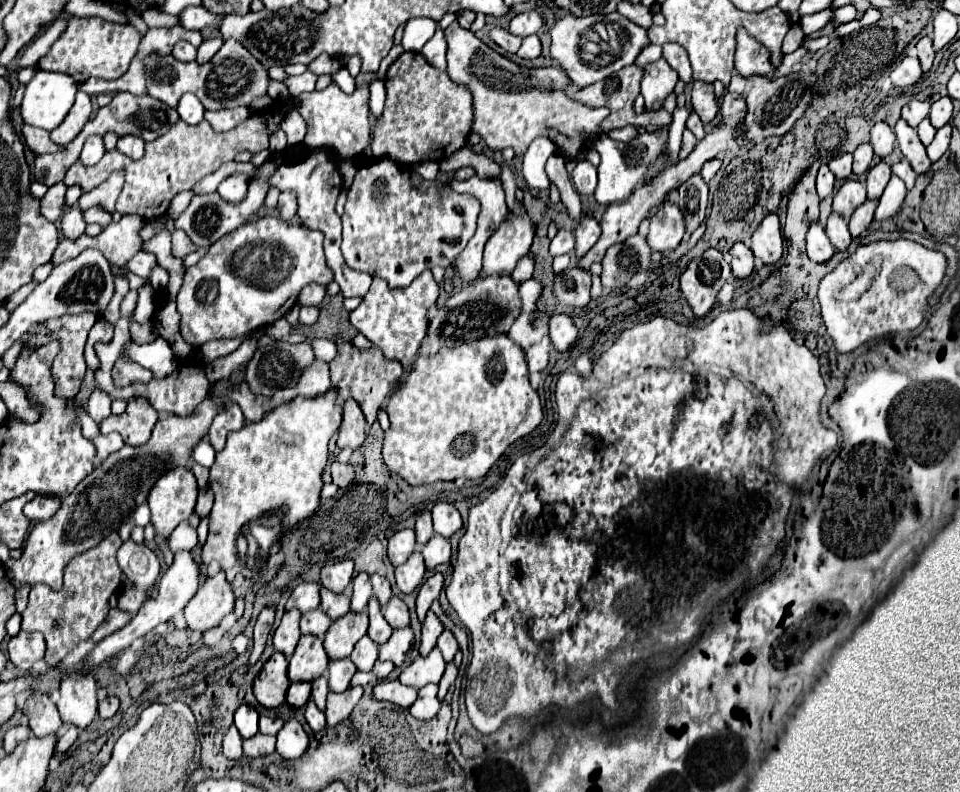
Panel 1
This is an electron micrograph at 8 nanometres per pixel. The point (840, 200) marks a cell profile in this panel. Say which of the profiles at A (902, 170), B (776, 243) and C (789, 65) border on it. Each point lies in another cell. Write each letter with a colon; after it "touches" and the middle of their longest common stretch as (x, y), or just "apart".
A: apart
B: apart
C: apart

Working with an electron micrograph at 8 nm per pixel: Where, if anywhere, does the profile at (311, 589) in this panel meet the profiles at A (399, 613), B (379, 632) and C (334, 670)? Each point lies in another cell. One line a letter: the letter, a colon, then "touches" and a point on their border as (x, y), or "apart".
A: apart
B: apart
C: apart

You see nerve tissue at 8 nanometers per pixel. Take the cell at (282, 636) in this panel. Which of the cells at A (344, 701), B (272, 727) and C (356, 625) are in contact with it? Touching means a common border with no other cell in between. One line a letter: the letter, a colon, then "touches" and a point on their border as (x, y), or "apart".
A: apart
B: apart
C: apart

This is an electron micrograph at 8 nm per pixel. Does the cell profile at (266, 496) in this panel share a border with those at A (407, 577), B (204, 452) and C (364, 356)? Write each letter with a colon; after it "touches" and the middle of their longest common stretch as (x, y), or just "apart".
A: apart
B: touches (213, 461)
C: touches (336, 396)

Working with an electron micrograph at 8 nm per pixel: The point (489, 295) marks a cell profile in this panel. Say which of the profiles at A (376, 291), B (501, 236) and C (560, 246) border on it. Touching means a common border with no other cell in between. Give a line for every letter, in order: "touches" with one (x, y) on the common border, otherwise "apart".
A: touches (427, 325)
B: touches (495, 274)
C: apart

